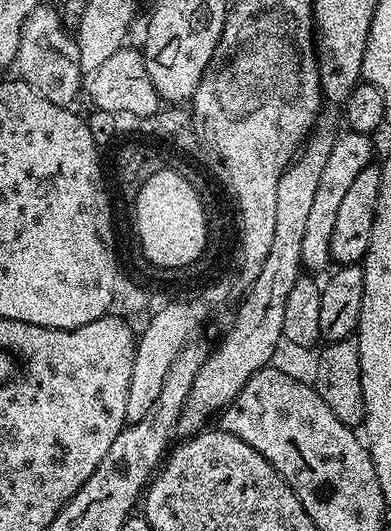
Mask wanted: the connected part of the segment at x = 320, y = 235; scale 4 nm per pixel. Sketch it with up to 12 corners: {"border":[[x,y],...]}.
{"border":[[341,131],[306,217],[301,265],[330,264],[334,217],[354,178],[373,163],[366,133]]}

